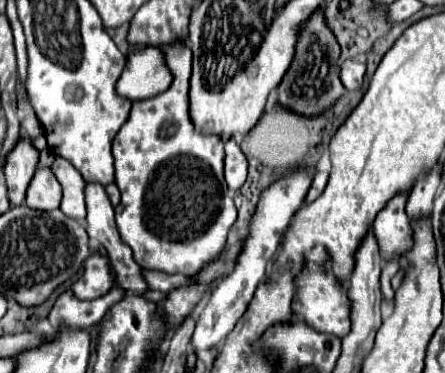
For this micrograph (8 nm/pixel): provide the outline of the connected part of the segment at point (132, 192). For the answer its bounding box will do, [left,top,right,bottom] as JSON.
[113,47,237,275]

